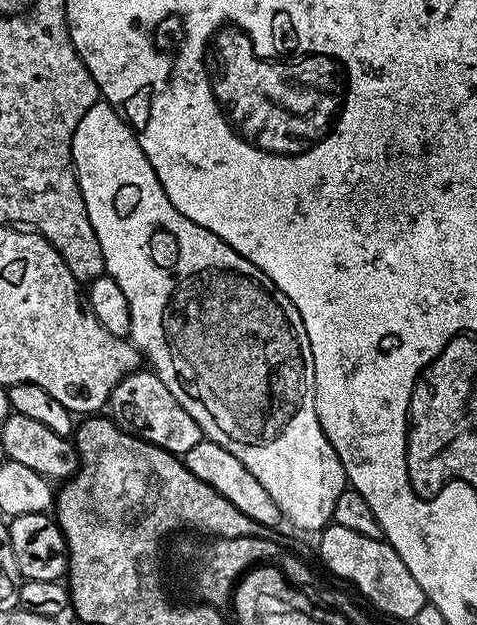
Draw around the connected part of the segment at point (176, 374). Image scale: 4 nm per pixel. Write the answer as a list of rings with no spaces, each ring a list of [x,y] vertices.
[[[95,102],[93,108],[89,108],[85,116],[81,116],[81,124],[77,124],[71,141],[71,166],[73,174],[75,170],[76,180],[79,181],[77,192],[83,198],[89,224],[93,224],[93,232],[97,232],[97,244],[101,244],[101,256],[105,256],[105,271],[113,280],[117,280],[121,292],[125,292],[125,300],[129,300],[129,341],[138,348],[146,361],[147,358],[151,361],[150,369],[161,380],[161,384],[169,388],[173,400],[177,400],[177,404],[181,404],[181,408],[185,408],[185,412],[189,412],[189,416],[197,420],[204,439],[221,444],[225,452],[237,456],[237,460],[241,460],[241,464],[245,464],[245,468],[249,468],[249,472],[257,476],[261,488],[265,488],[265,492],[269,492],[271,499],[279,505],[279,513],[284,519],[288,518],[299,530],[322,531],[331,522],[333,504],[337,504],[337,496],[341,496],[341,492],[348,489],[349,483],[345,468],[319,423],[315,407],[313,348],[309,348],[309,336],[305,336],[305,324],[293,300],[289,300],[289,296],[285,296],[285,292],[281,292],[277,284],[273,284],[273,280],[269,280],[269,276],[261,272],[261,268],[249,264],[245,256],[229,248],[225,240],[213,236],[213,232],[201,228],[201,224],[193,224],[193,220],[181,216],[181,212],[173,208],[169,196],[165,196],[165,188],[161,188],[161,180],[157,180],[157,172],[153,172],[153,164],[149,164],[137,140],[135,131],[108,102]]]

